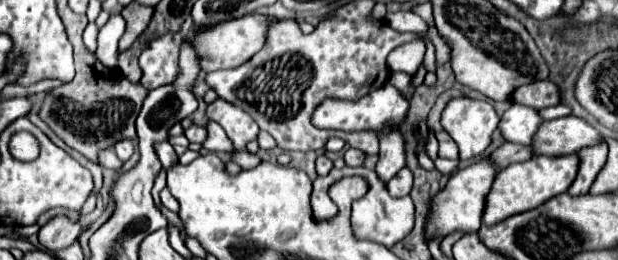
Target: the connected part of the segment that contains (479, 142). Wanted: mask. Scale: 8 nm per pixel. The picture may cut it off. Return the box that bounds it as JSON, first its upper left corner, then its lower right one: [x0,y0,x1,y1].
[443,98,499,160]

